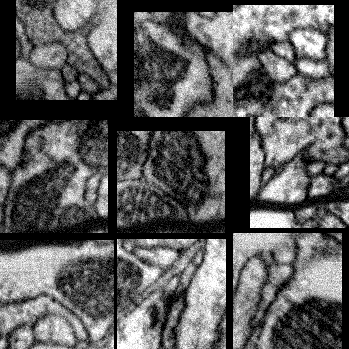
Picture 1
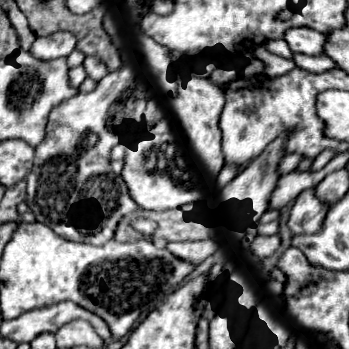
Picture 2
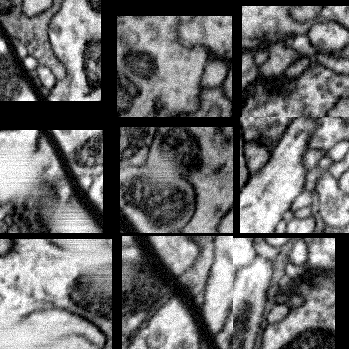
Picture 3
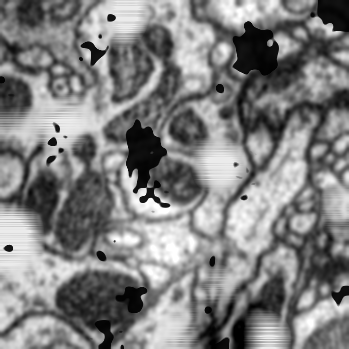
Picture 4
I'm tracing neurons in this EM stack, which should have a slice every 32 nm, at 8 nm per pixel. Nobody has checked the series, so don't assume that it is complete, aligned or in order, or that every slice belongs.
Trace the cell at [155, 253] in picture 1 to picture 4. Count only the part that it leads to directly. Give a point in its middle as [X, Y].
[156, 277]

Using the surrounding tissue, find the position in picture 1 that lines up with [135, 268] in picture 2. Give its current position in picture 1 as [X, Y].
[109, 271]

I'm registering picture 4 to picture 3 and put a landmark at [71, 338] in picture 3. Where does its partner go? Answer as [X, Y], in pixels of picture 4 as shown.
[61, 343]

